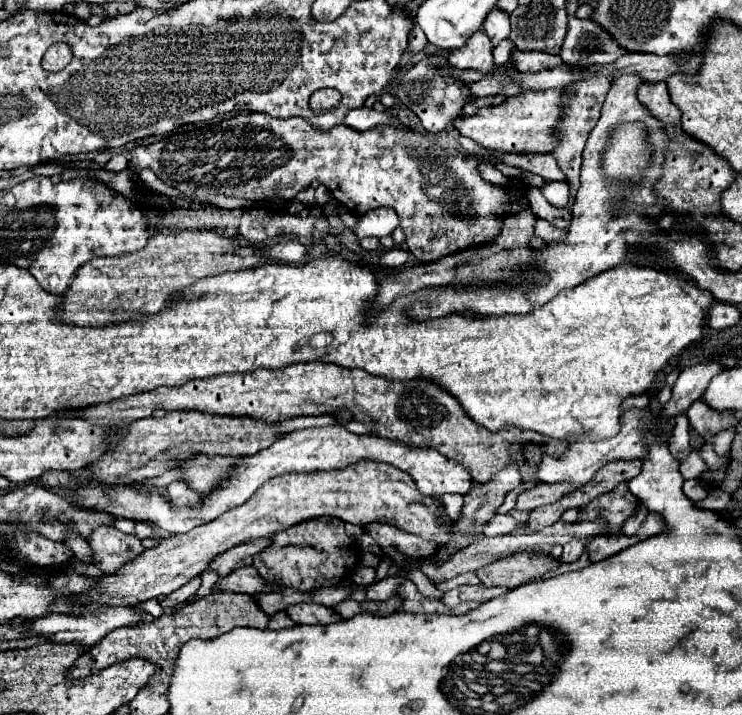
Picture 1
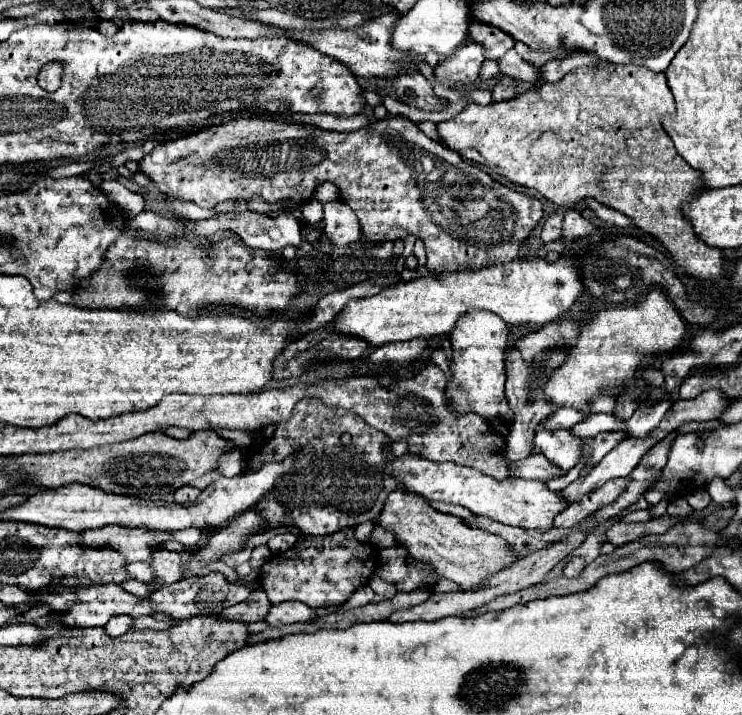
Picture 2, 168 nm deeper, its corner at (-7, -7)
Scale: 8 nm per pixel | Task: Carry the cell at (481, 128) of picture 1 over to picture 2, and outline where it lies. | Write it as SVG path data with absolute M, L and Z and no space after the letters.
M600 61L596 67L580 67L558 83L544 83L538 89L530 89L512 99L484 107L474 103L466 105L462 113L450 121L438 123L436 127L444 147L460 153L474 165L488 167L514 185L536 189L562 209L572 209L590 197L624 213L640 231L656 237L670 251L674 261L686 269L686 273L698 279L714 281L724 273L722 251L696 239L692 227L688 227L688 219L684 219L682 203L702 193L696 189L700 173L684 165L668 133L662 129L660 117L668 113L674 113L674 99L664 73L654 73L638 65L614 65Z

